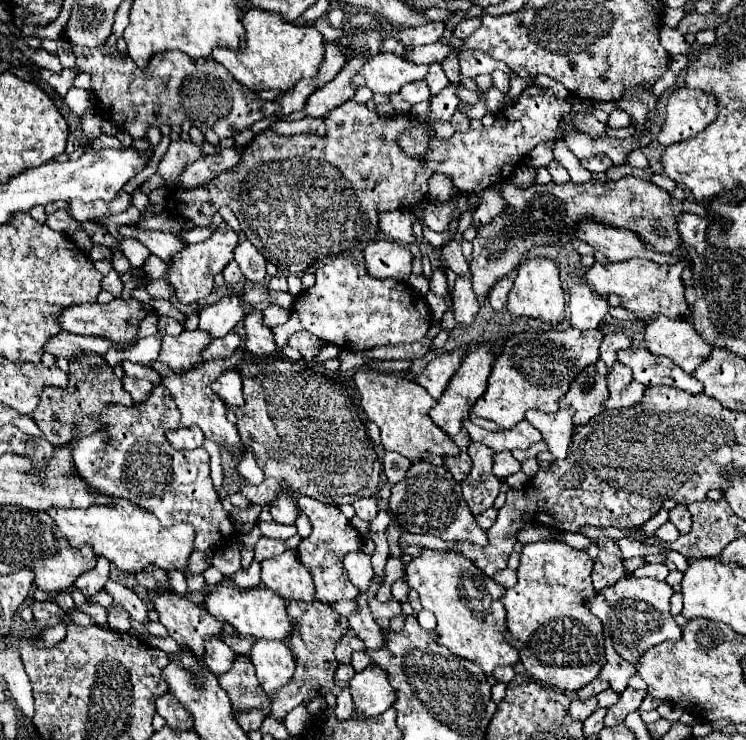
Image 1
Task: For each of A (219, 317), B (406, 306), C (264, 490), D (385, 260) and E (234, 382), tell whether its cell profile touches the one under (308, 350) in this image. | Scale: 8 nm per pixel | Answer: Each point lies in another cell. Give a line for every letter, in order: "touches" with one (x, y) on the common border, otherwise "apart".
A: apart
B: touches (309, 333)
C: touches (309, 361)
D: apart
E: apart

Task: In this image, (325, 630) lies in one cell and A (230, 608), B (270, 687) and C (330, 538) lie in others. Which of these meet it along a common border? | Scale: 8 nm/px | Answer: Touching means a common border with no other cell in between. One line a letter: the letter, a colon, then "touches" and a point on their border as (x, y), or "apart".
A: touches (288, 618)
B: touches (294, 673)
C: touches (322, 602)

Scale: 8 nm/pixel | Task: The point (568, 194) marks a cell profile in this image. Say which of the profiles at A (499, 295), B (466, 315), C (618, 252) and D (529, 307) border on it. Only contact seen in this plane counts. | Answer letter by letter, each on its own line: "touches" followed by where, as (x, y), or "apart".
A: touches (495, 283)
B: touches (473, 290)
C: touches (626, 229)
D: touches (520, 263)

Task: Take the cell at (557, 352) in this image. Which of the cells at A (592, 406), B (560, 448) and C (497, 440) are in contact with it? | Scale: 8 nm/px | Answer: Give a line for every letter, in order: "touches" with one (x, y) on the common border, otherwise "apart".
A: touches (571, 382)
B: touches (541, 411)
C: touches (515, 424)

